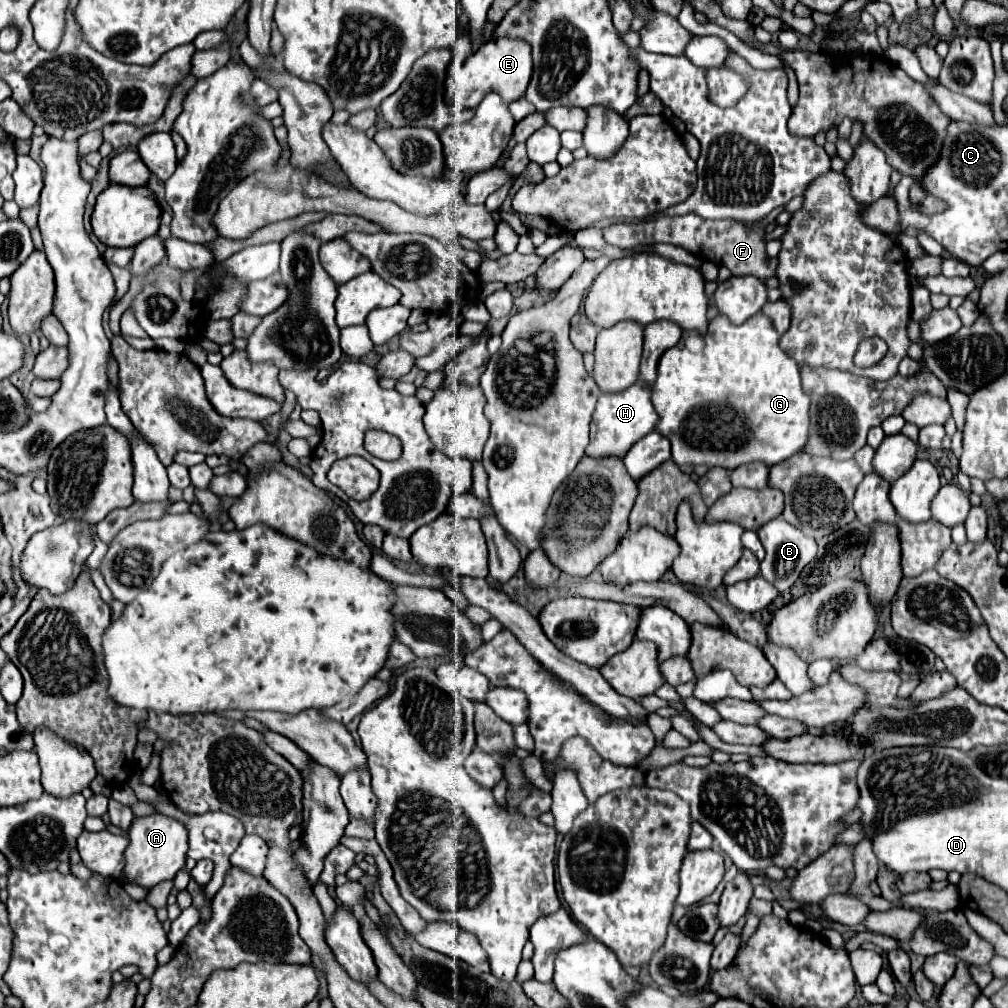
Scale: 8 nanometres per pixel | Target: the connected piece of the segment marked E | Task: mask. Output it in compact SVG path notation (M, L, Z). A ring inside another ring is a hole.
M508 37L486 41L478 51L474 51L464 61L464 65L456 73L452 73L452 67L450 67L446 75L444 85L446 85L446 103L450 109L450 124L459 123L462 120L460 118L463 110L460 109L476 109L478 103L488 93L502 95L506 103L520 99L530 83L530 77L532 77L532 55L530 55L530 45L526 41L508 39Z

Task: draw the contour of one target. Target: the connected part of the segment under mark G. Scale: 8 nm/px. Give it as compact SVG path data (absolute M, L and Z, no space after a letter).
M758 313L754 317L750 317L748 321L744 321L742 325L732 325L724 315L716 315L710 325L708 325L708 333L706 335L700 335L697 331L685 331L682 338L678 342L676 347L670 347L658 361L658 379L654 383L654 389L652 389L652 403L654 403L654 409L658 411L658 427L656 431L660 435L664 435L670 443L672 443L672 459L676 465L706 465L706 467L724 467L728 471L734 471L736 467L744 465L744 463L752 463L752 461L760 461L760 463L766 463L768 467L792 457L794 453L802 451L802 447L806 445L808 441L808 409L810 409L810 399L808 395L804 393L802 385L800 385L800 367L798 363L794 363L794 359L790 359L778 345L778 339L780 335L776 333L772 321Z

